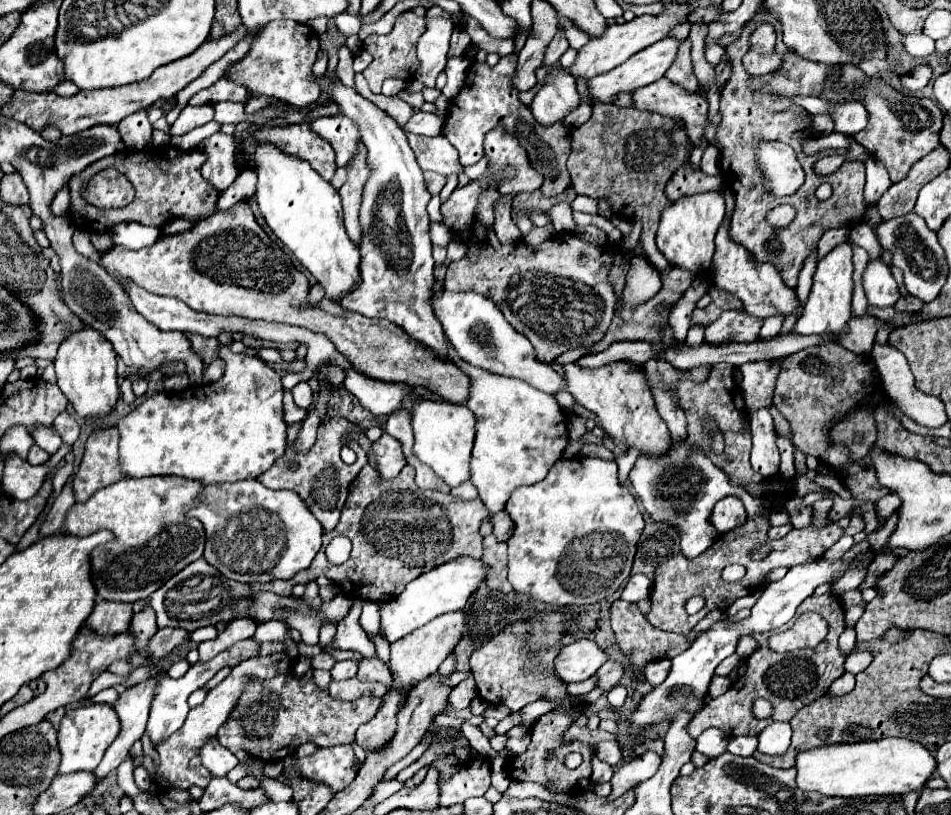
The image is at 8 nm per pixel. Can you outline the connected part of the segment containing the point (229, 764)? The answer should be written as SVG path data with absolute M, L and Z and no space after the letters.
M216 738L208 740L206 746L202 746L200 758L202 758L202 766L212 776L226 776L238 764L238 758L232 752L226 752L226 748L222 748Z

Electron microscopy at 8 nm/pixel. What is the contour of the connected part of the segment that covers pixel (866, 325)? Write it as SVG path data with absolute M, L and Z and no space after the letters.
M852 320L850 332L846 334L846 340L842 340L842 346L858 356L866 356L868 350L874 344L874 336L878 332L878 324L884 324L882 320Z

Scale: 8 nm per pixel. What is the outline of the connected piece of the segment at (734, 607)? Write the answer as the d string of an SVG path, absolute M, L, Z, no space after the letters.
M755 590L752 594L745 597L737 599L731 606L727 609L728 616L736 615L741 609L748 608L751 609L757 602L758 598L761 596L761 590Z

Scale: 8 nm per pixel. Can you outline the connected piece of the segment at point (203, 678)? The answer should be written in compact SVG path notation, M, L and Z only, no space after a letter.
M242 640L242 642L234 644L230 650L220 652L220 654L218 654L216 658L212 658L210 662L196 662L196 664L192 664L190 670L188 670L182 678L178 678L178 680L170 678L170 676L166 674L166 676L162 678L162 682L158 684L158 692L154 694L154 704L152 704L152 708L150 708L150 720L148 720L148 726L146 726L146 734L148 734L150 742L152 742L152 746L158 746L160 742L164 742L170 734L174 734L174 732L184 724L186 714L188 714L188 710L190 710L188 704L186 704L186 700L188 700L188 696L190 696L196 688L202 688L220 668L224 668L224 666L234 666L234 664L242 662L244 658L256 656L256 652L258 652L258 644L256 644L256 642L252 642L252 640Z

